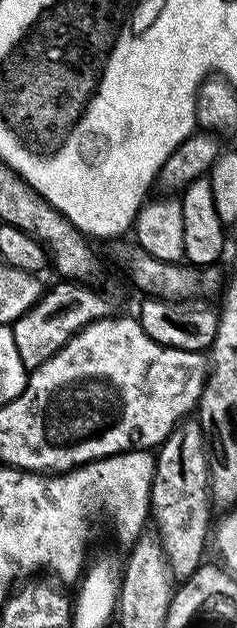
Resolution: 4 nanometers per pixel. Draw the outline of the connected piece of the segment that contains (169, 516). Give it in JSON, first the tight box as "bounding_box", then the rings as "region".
{"bounding_box":[150,419,213,579],"region":[[[185,419],[172,428],[172,433],[155,454],[156,474],[152,480],[152,499],[150,502],[150,521],[156,524],[154,530],[160,546],[164,549],[164,558],[168,560],[168,570],[173,578],[183,579],[194,575],[204,557],[204,544],[210,541],[210,526],[213,524],[213,510],[210,508],[210,490],[208,488],[208,450],[204,432],[200,430],[200,422],[196,419]]]}

